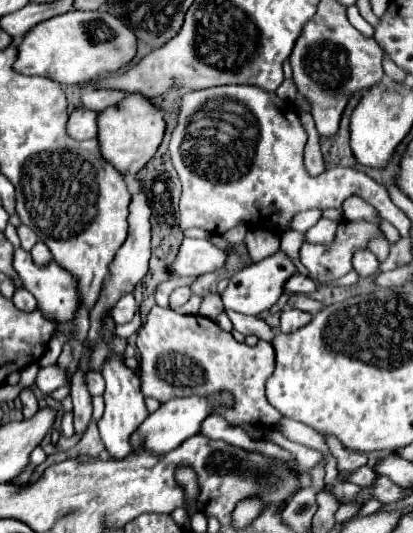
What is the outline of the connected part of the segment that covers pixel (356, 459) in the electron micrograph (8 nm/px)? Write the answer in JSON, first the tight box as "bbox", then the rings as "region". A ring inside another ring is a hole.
{"bbox":[326,438,366,480],"region":[[[326,438],[330,452],[334,452],[338,460],[338,480],[346,480],[352,472],[356,472],[360,466],[366,464],[366,454],[364,452],[354,452],[344,448],[336,438]]]}

